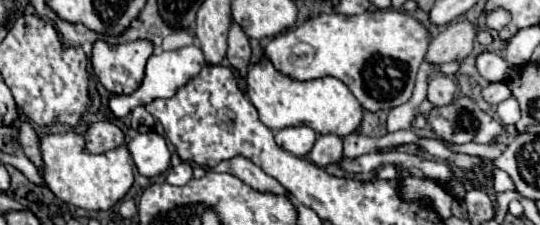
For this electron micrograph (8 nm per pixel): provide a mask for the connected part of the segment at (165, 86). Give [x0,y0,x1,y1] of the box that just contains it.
[110,46,206,118]

